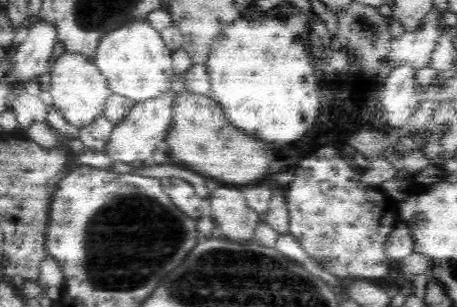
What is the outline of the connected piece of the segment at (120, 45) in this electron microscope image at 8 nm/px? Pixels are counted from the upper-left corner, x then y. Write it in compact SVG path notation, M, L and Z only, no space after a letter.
M146 19L130 20L115 31L106 32L98 44L94 62L106 77L112 93L126 96L135 103L160 97L172 88L173 52Z

